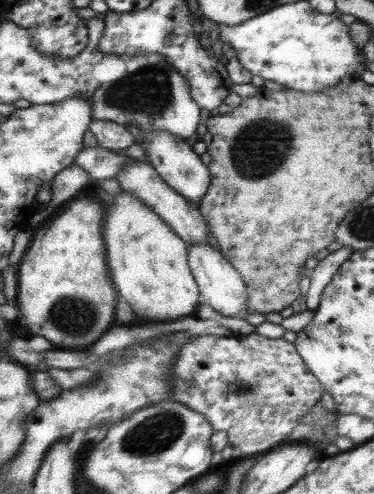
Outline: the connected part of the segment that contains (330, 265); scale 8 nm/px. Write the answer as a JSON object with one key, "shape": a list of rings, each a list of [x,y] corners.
{"shape":[[[342,246],[318,261],[309,275],[310,283],[305,292],[306,310],[311,312],[316,310],[323,287],[331,280],[339,265],[349,258],[352,251],[352,248]]]}

